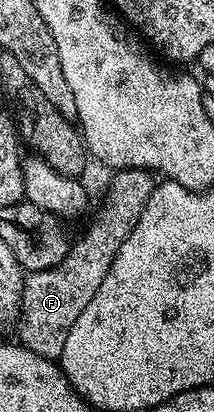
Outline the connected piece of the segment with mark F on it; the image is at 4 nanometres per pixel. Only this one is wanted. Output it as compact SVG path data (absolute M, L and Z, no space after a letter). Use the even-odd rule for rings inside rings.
M121 168L111 175L112 181L104 192L104 201L92 225L85 230L84 237L69 247L62 262L41 272L25 275L22 301L24 329L19 339L25 348L43 356L58 358L62 354L70 326L78 322L78 314L86 310L90 298L94 298L98 286L102 286L118 249L122 247L122 242L126 242L126 238L130 238L130 230L138 226L138 218L142 218L142 210L146 210L146 202L150 202L150 194L158 183L157 177L146 168Z

